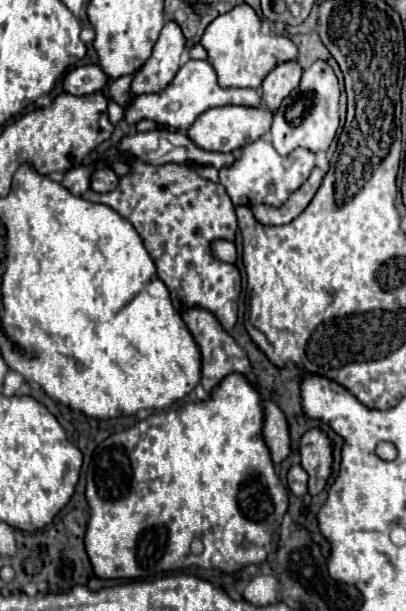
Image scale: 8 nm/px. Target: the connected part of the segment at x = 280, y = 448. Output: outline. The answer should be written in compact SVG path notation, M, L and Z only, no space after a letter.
M263 399L265 423L263 423L263 439L271 451L275 463L281 463L289 455L289 431L287 419L283 411L269 399Z

